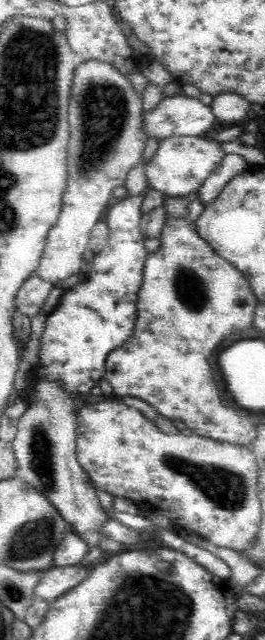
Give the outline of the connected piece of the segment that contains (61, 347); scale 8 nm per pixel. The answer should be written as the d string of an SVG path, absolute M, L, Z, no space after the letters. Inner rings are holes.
M148 187L145 192L135 196L127 196L122 201L114 204L108 210L107 225L110 231L109 241L95 254L93 260L86 265L85 275L80 284L64 291L59 304L49 313L45 321L44 333L40 340L38 362L29 373L32 382L28 384L22 398L30 401L34 392L35 382L39 380L59 381L61 387L90 395L91 388L105 384L104 374L108 354L119 348L129 340L133 334L137 318L137 301L139 287L142 283L143 269L148 257L144 237L140 230L141 206L145 193L153 189Z

